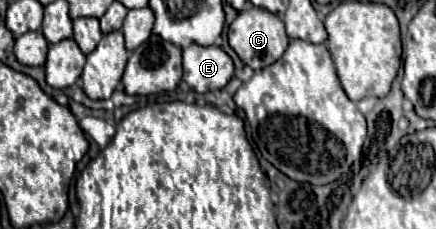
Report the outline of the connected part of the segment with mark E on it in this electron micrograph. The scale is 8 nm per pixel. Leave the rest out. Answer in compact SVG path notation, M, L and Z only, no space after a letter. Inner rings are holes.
M191 44L183 50L183 80L199 94L209 90L221 90L233 78L233 60L219 46L197 46Z

